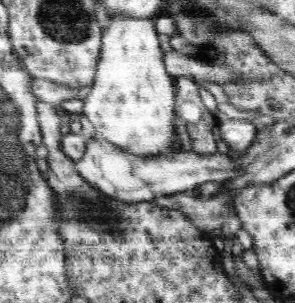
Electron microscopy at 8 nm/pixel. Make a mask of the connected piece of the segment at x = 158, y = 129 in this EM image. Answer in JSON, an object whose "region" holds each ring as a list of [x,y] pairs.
{"region":[[[111,17],[111,23],[107,26],[107,29],[102,32],[102,48],[100,54],[100,60],[96,68],[96,75],[94,81],[91,84],[91,91],[84,99],[83,115],[91,121],[93,127],[95,127],[96,138],[106,140],[111,144],[117,146],[121,150],[128,152],[129,154],[136,154],[137,156],[157,156],[157,154],[165,154],[165,152],[173,151],[173,142],[177,140],[177,132],[175,126],[175,94],[176,86],[175,79],[172,77],[166,69],[165,52],[161,49],[161,42],[159,41],[159,34],[155,27],[155,21],[153,18],[145,19],[131,19],[127,17]]]}

